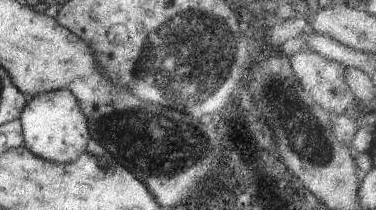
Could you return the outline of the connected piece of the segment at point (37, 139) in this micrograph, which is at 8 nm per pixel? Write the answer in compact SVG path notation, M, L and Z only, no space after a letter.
M56 89L35 95L26 104L20 114L24 147L34 155L44 158L52 163L74 163L84 151L91 138L88 119L82 113L77 99L70 90Z

